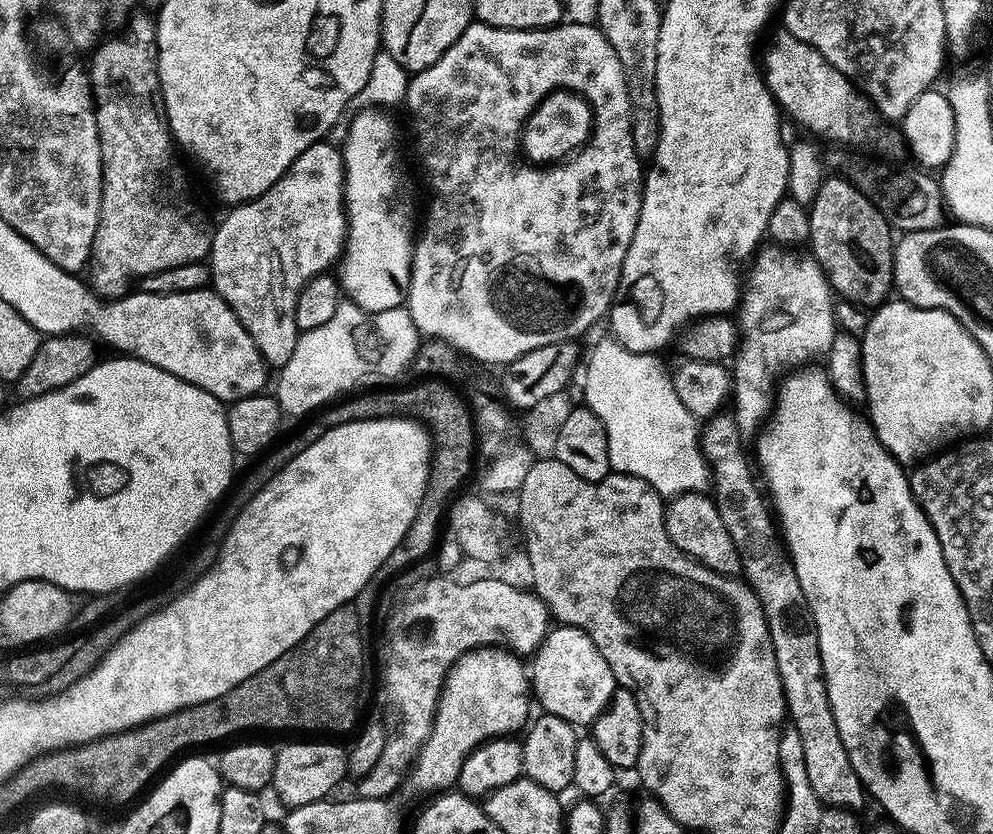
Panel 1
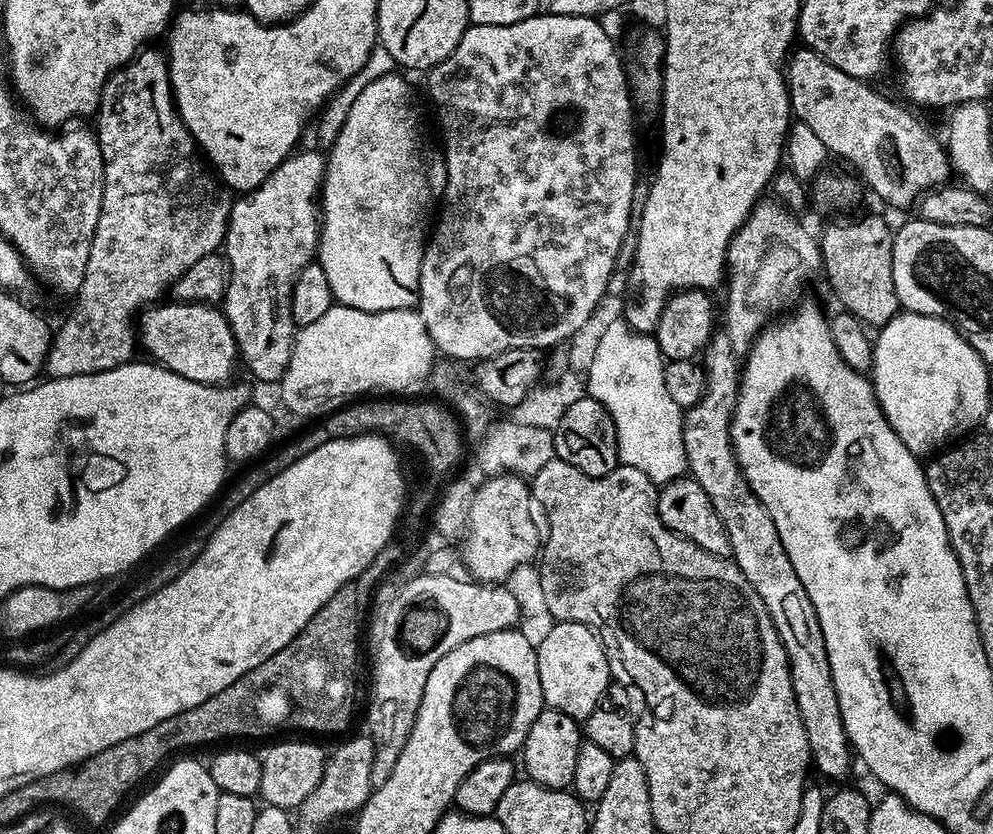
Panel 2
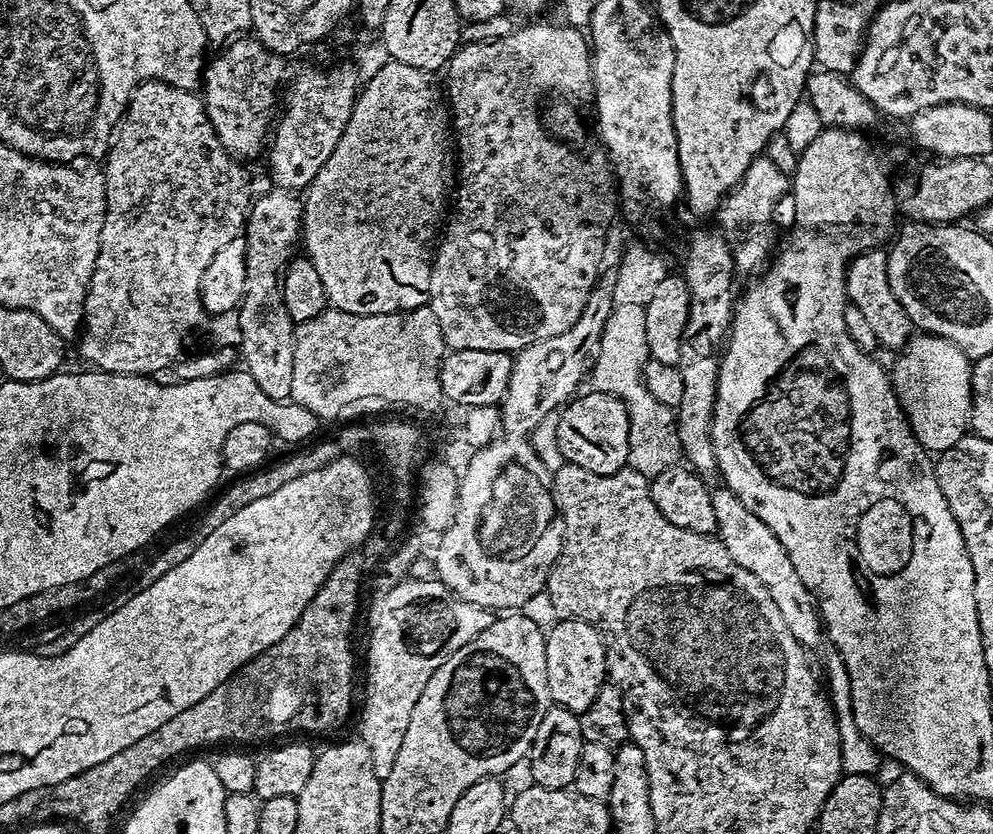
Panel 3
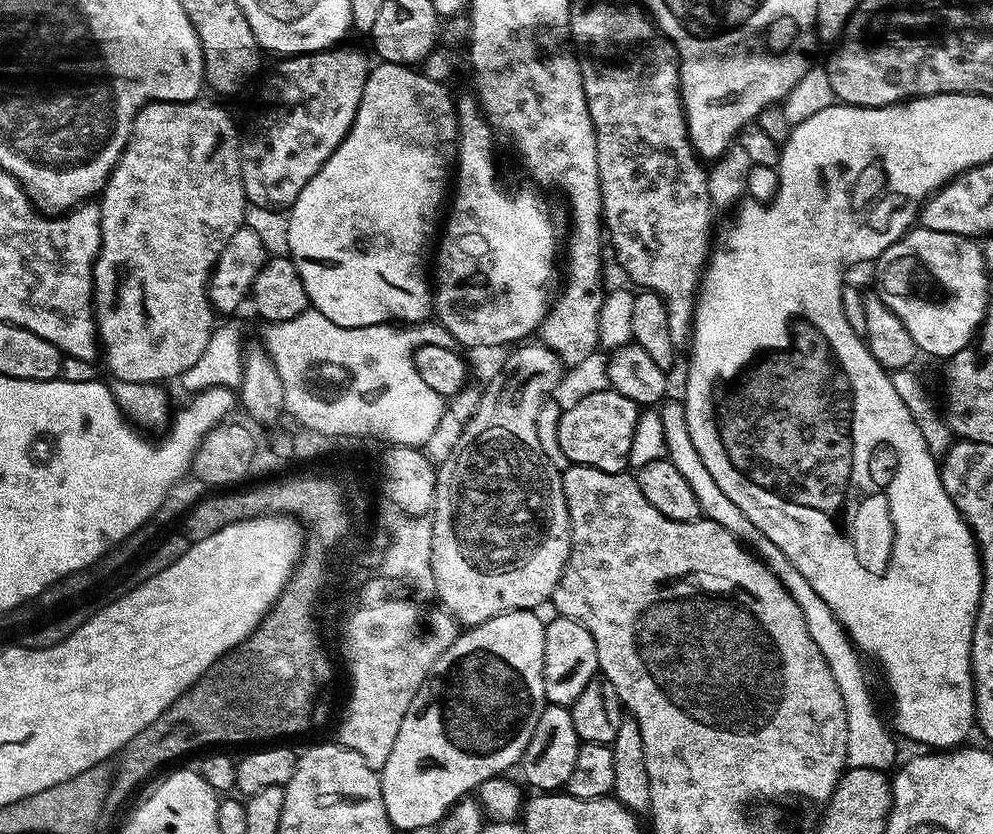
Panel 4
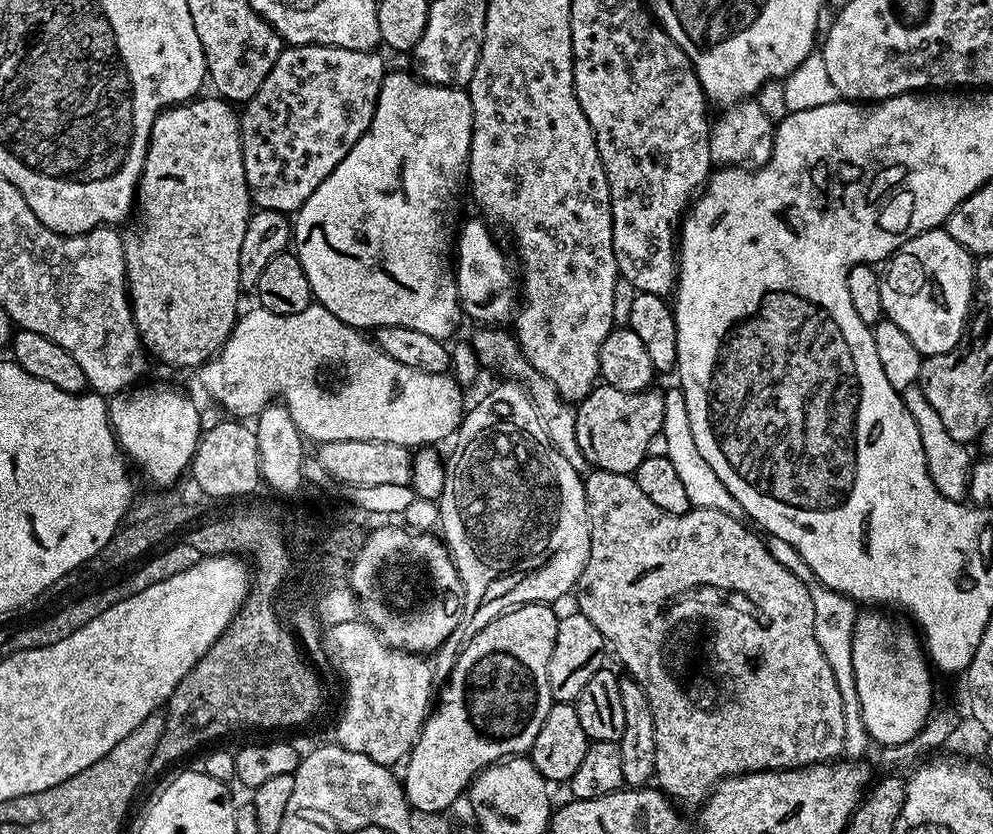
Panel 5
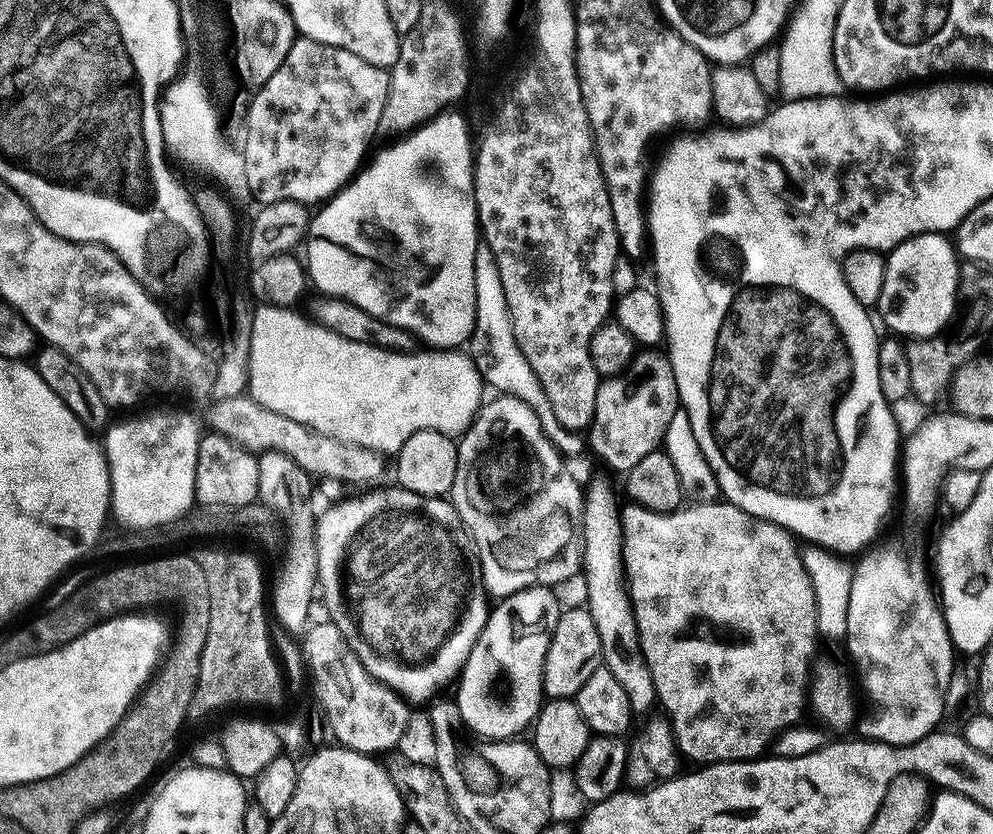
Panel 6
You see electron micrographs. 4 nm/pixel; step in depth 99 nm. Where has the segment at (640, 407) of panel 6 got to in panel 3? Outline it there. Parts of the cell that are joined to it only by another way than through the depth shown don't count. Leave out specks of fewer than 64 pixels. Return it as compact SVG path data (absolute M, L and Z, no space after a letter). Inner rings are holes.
M589 390L585 396L580 394L569 400L559 409L559 414L558 449L567 463L599 476L614 474L628 464L630 422L624 401L608 392Z

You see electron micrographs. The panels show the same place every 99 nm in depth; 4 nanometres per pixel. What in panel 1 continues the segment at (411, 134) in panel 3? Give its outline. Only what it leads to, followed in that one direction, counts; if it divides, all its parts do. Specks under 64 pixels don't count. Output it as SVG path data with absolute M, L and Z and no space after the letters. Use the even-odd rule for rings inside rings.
M365 110L353 119L350 135L344 139L344 202L350 209L350 239L345 241L342 257L344 276L342 288L350 295L351 303L359 304L367 312L381 312L401 307L408 299L408 277L412 263L414 232L412 219L416 204L408 200L408 172L400 168L400 136L396 124L384 110Z

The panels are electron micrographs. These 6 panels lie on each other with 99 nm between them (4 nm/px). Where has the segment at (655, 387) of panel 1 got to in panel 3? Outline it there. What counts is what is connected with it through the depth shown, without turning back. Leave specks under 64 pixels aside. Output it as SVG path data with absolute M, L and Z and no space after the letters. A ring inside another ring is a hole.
M623 303L613 307L602 330L598 353L590 370L590 380L596 383L593 384L595 391L608 392L628 405L628 464L634 471L651 478L673 467L681 459L682 453L676 433L675 411L658 402L644 381L645 364L649 359L644 305Z

